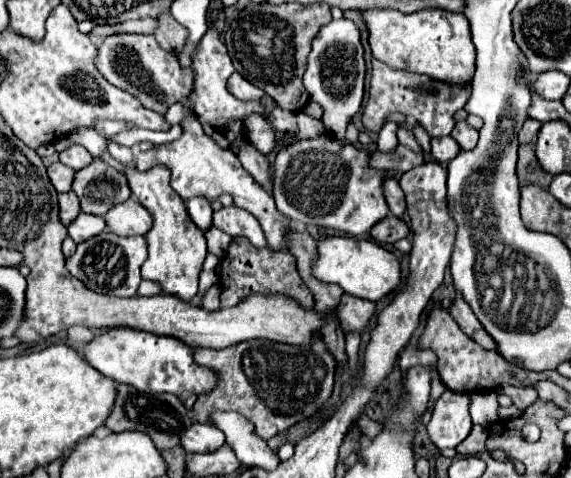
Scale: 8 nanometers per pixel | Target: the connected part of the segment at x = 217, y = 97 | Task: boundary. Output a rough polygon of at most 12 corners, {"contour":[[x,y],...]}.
{"contour":[[215,24],[197,42],[191,102],[204,132],[233,152],[261,102],[227,90],[233,62]]}

